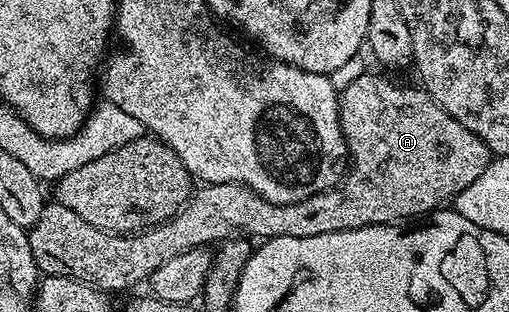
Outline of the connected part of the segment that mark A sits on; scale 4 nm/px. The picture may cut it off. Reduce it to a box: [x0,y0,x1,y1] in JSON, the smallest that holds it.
[30,75,492,293]

